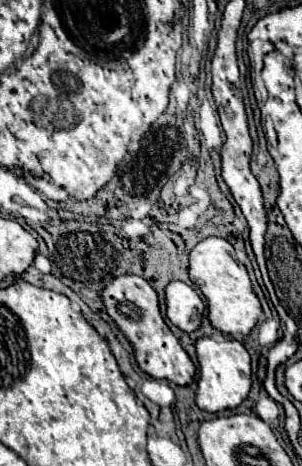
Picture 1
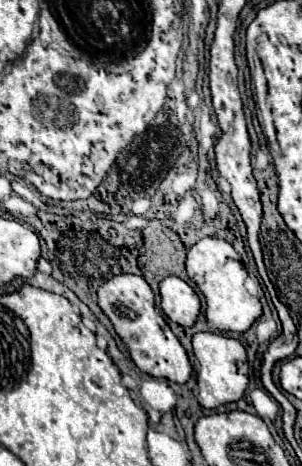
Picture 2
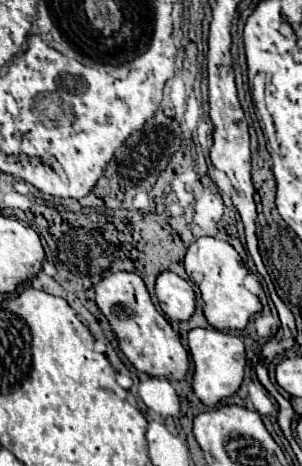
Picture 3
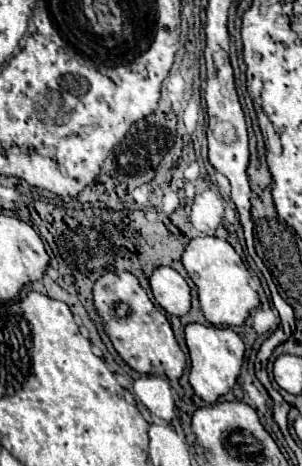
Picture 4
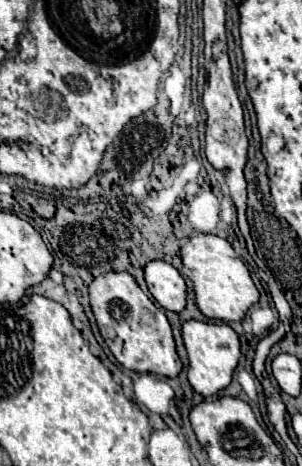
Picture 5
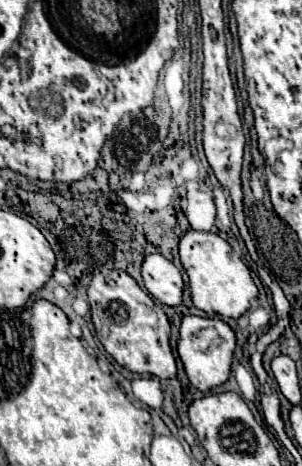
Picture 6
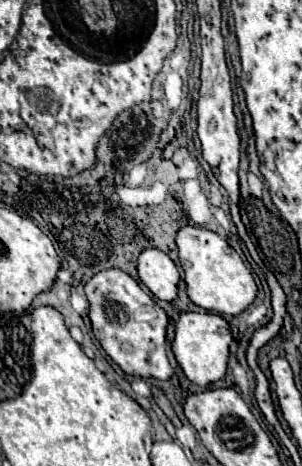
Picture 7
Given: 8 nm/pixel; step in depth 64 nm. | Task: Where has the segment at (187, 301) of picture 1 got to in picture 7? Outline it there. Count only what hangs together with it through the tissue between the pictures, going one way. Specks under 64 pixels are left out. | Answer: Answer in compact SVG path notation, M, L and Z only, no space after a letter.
M146 248L138 256L138 274L148 290L166 302L176 298L176 286L180 274L170 256L158 248Z

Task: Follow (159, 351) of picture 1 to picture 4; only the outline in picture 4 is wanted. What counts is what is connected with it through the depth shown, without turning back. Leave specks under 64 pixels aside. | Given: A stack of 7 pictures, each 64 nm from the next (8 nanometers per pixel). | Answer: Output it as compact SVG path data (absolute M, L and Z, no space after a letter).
M108 272L94 282L92 298L94 298L94 308L102 318L104 332L108 334L120 358L132 370L140 374L154 374L154 376L164 374L170 380L182 376L186 368L184 352L180 350L164 312L160 312L152 304L152 300L136 280L136 276L132 276L130 272L120 272L120 274Z

